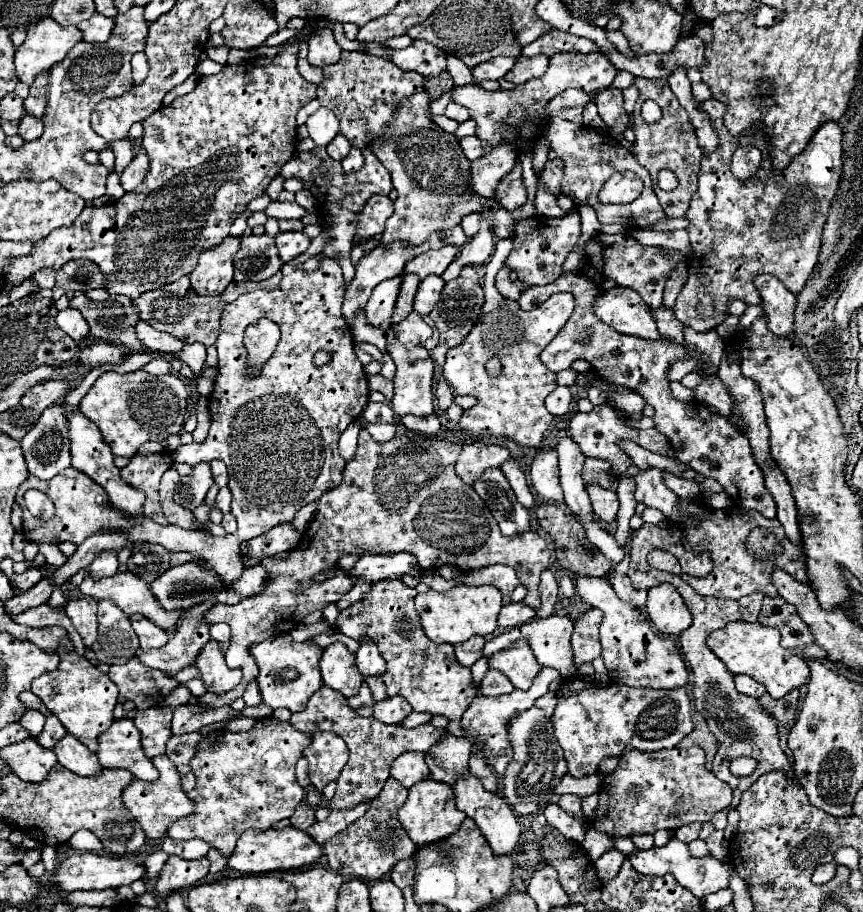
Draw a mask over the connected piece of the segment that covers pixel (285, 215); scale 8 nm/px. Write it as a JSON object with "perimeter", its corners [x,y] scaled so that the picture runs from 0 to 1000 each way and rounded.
{"perimeter":[[[316,220],[316,223],[312,223],[312,227],[307,229],[307,234],[312,238],[319,238],[319,240],[349,240],[349,238],[356,236],[356,229],[349,227],[346,223]]]}

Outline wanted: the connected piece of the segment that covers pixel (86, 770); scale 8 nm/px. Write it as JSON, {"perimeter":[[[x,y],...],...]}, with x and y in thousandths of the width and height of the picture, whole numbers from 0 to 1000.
{"perimeter":[[[75,806],[71,815],[61,819],[61,826],[66,828],[68,839],[75,843],[94,850],[94,852],[112,852],[117,850],[119,841],[108,823],[103,823],[89,808]]]}

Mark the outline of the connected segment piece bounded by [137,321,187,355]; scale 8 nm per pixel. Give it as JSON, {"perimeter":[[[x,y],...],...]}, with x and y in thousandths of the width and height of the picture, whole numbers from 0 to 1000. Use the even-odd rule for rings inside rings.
{"perimeter":[[[161,352],[159,354],[159,367],[161,372],[166,374],[166,378],[173,383],[173,385],[182,385],[182,387],[194,387],[194,389],[205,389],[212,385],[212,380],[217,378],[214,374],[196,367],[196,365],[189,365],[189,363],[182,363],[177,361],[173,354],[168,352]]]}

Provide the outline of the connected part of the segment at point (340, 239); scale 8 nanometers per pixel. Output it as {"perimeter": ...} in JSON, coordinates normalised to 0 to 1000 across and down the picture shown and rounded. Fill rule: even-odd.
{"perimeter":[[[365,161],[363,166],[344,168],[340,174],[335,174],[326,183],[326,192],[330,196],[349,194],[353,198],[353,205],[360,207],[360,212],[365,214],[370,229],[372,229],[374,247],[384,249],[384,260],[386,260],[386,264],[381,264],[381,269],[377,269],[377,277],[386,277],[386,282],[395,282],[395,295],[400,302],[400,308],[404,308],[404,304],[409,304],[406,277],[407,271],[409,271],[409,255],[411,255],[411,234],[414,234],[414,229],[418,229],[418,225],[423,225],[428,214],[435,214],[435,212],[448,214],[455,207],[451,188],[441,181],[441,177],[435,172],[435,168],[428,161],[423,161],[423,181],[416,188],[400,192],[395,188],[395,179],[384,174],[379,170],[377,161]]]}

